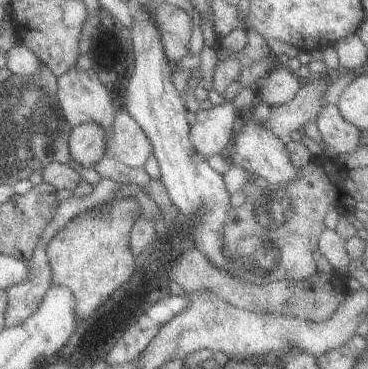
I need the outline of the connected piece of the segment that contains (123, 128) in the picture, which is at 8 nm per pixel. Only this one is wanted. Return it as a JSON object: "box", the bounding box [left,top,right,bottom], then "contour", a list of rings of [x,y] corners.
{"box":[105,110,153,168],"contour":[[[120,110],[106,138],[105,157],[119,164],[141,168],[153,154],[151,142],[127,111]]]}

